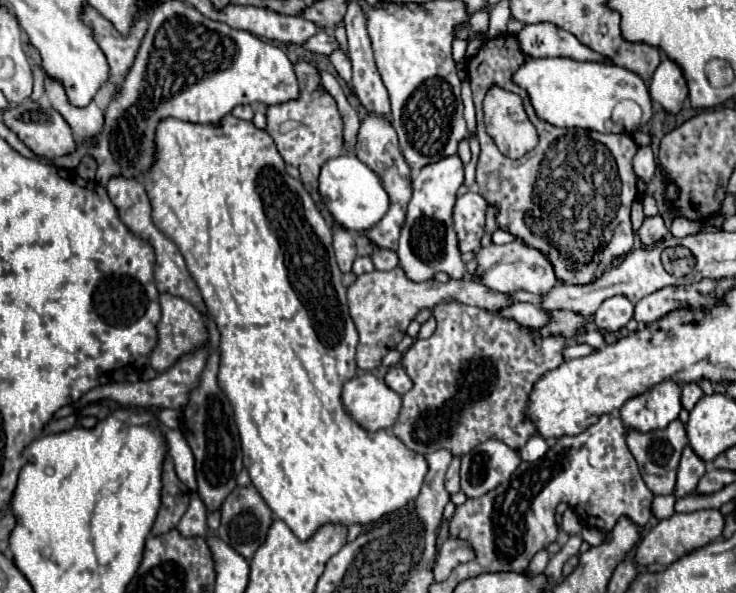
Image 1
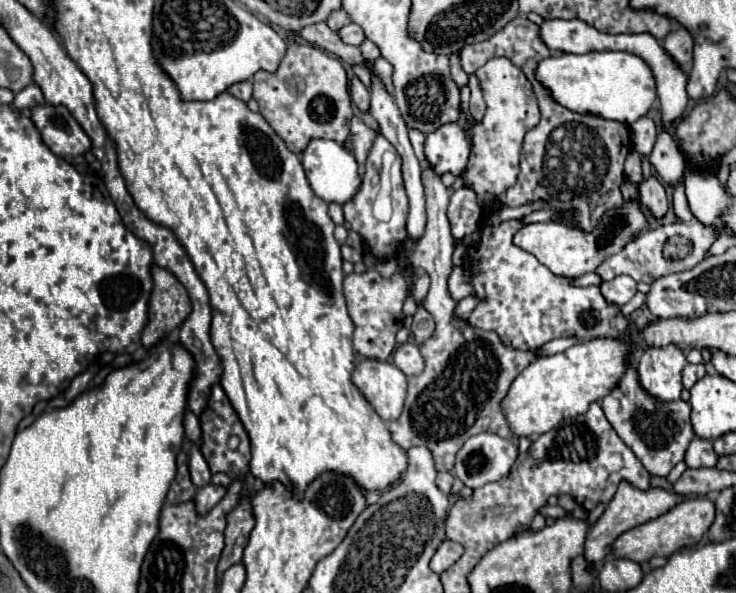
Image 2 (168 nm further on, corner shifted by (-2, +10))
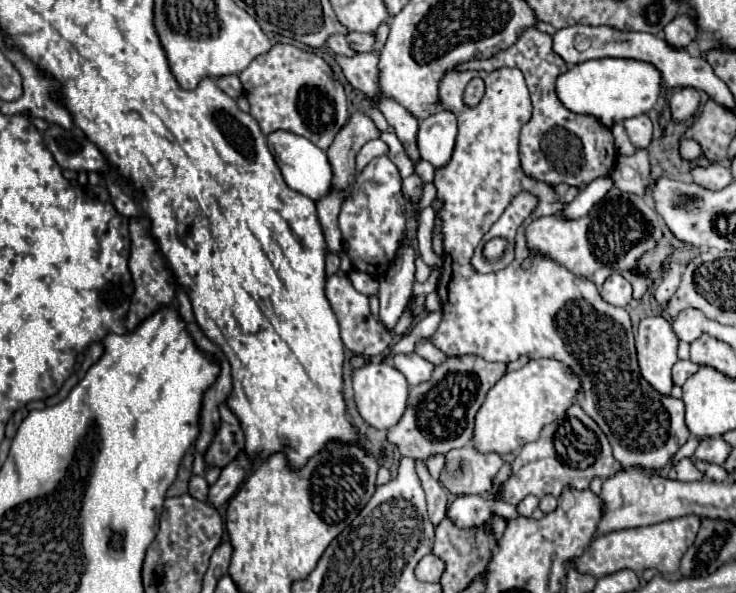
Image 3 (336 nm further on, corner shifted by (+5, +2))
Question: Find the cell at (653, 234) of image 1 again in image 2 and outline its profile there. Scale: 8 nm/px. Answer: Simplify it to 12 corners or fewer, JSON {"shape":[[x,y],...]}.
{"shape":[[656,176],[638,182],[638,200],[662,218],[666,190]]}

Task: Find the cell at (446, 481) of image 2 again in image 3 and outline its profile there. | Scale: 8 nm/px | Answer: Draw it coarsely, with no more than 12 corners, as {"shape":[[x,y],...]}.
{"shape":[[417,460],[427,494],[431,522],[437,526],[447,514],[447,492]]}

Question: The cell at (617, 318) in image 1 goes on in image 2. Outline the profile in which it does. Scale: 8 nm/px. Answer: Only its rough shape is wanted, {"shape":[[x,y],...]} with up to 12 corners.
{"shape":[[616,276],[602,282],[602,296],[624,306],[636,294],[636,280]]}

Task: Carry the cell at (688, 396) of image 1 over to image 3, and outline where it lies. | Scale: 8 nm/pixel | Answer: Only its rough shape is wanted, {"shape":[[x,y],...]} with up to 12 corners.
{"shape":[[679,360],[673,366],[673,382],[683,386],[699,366],[691,360]]}

